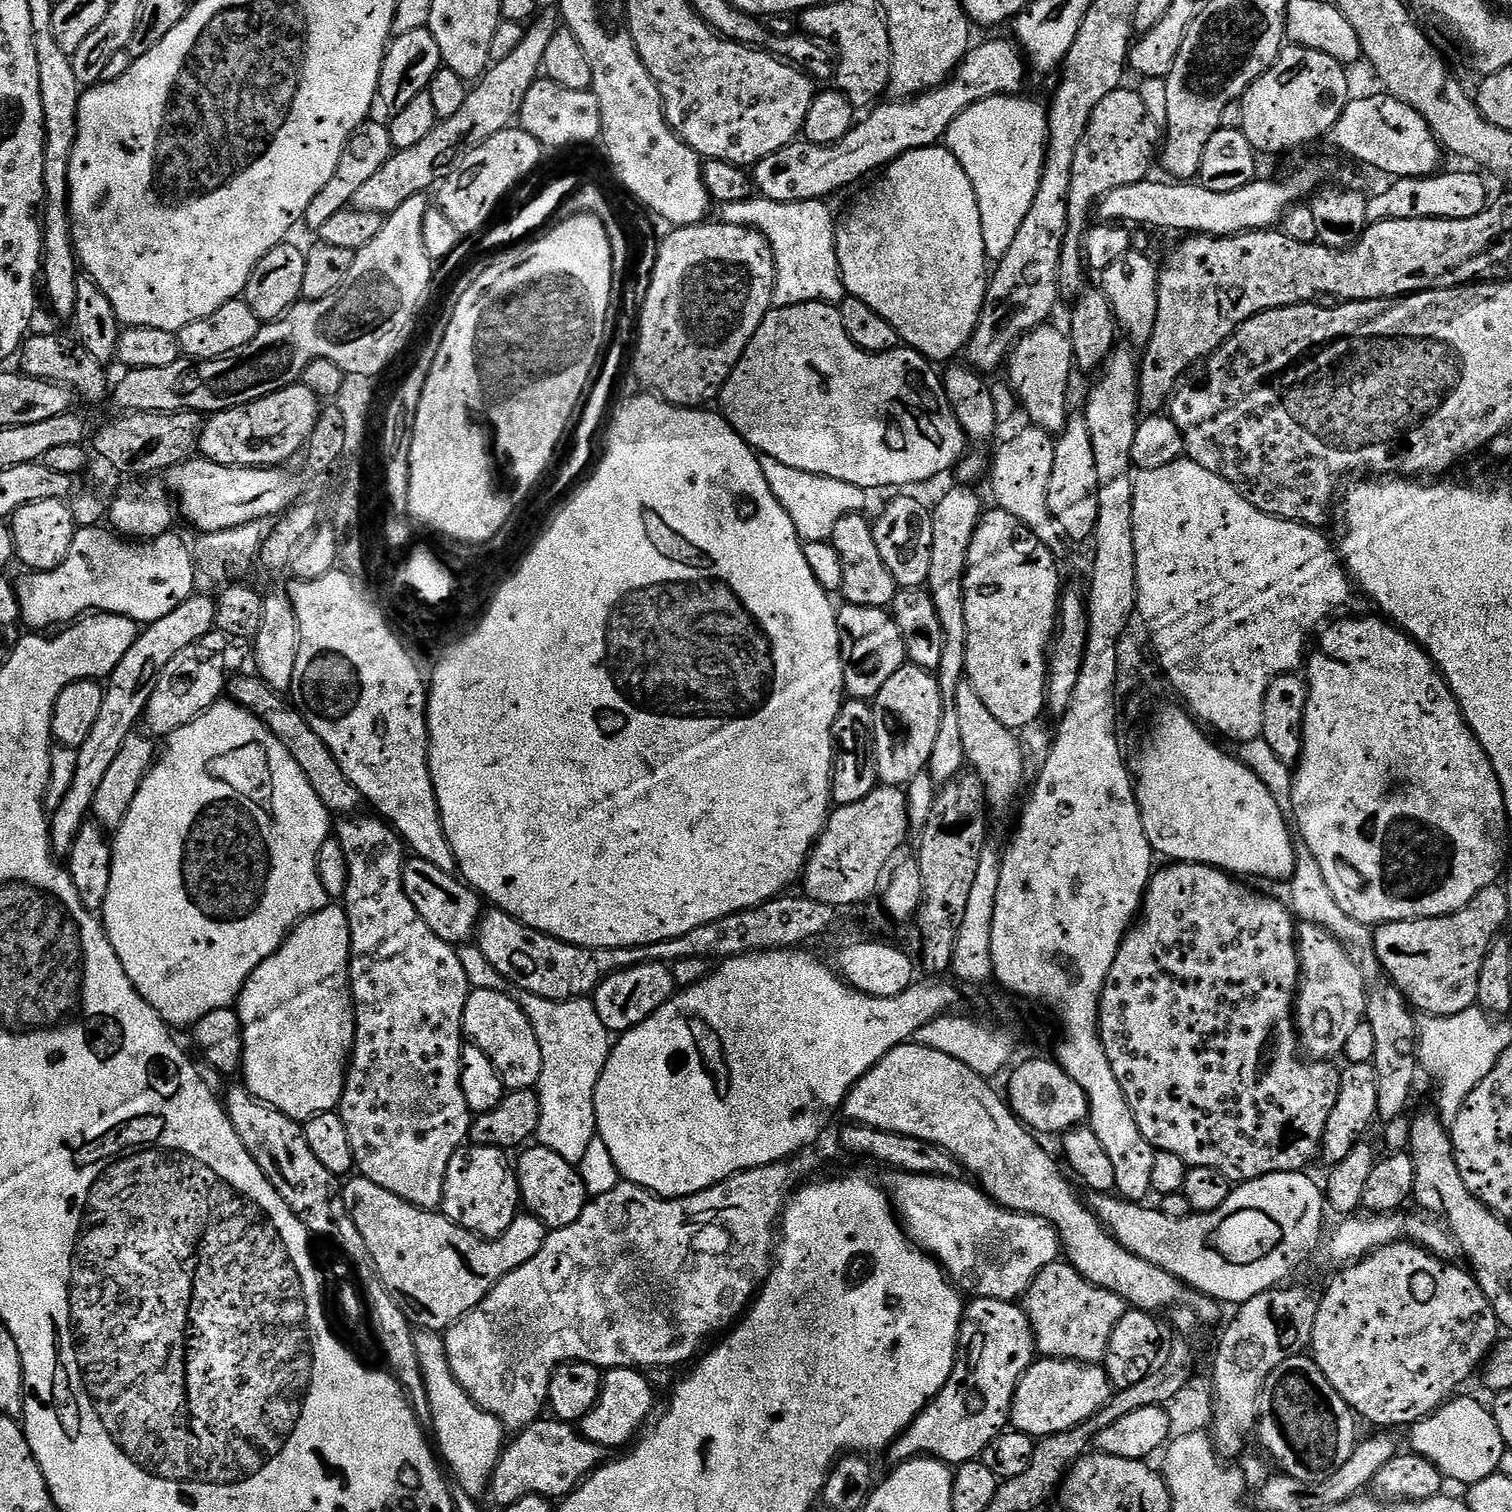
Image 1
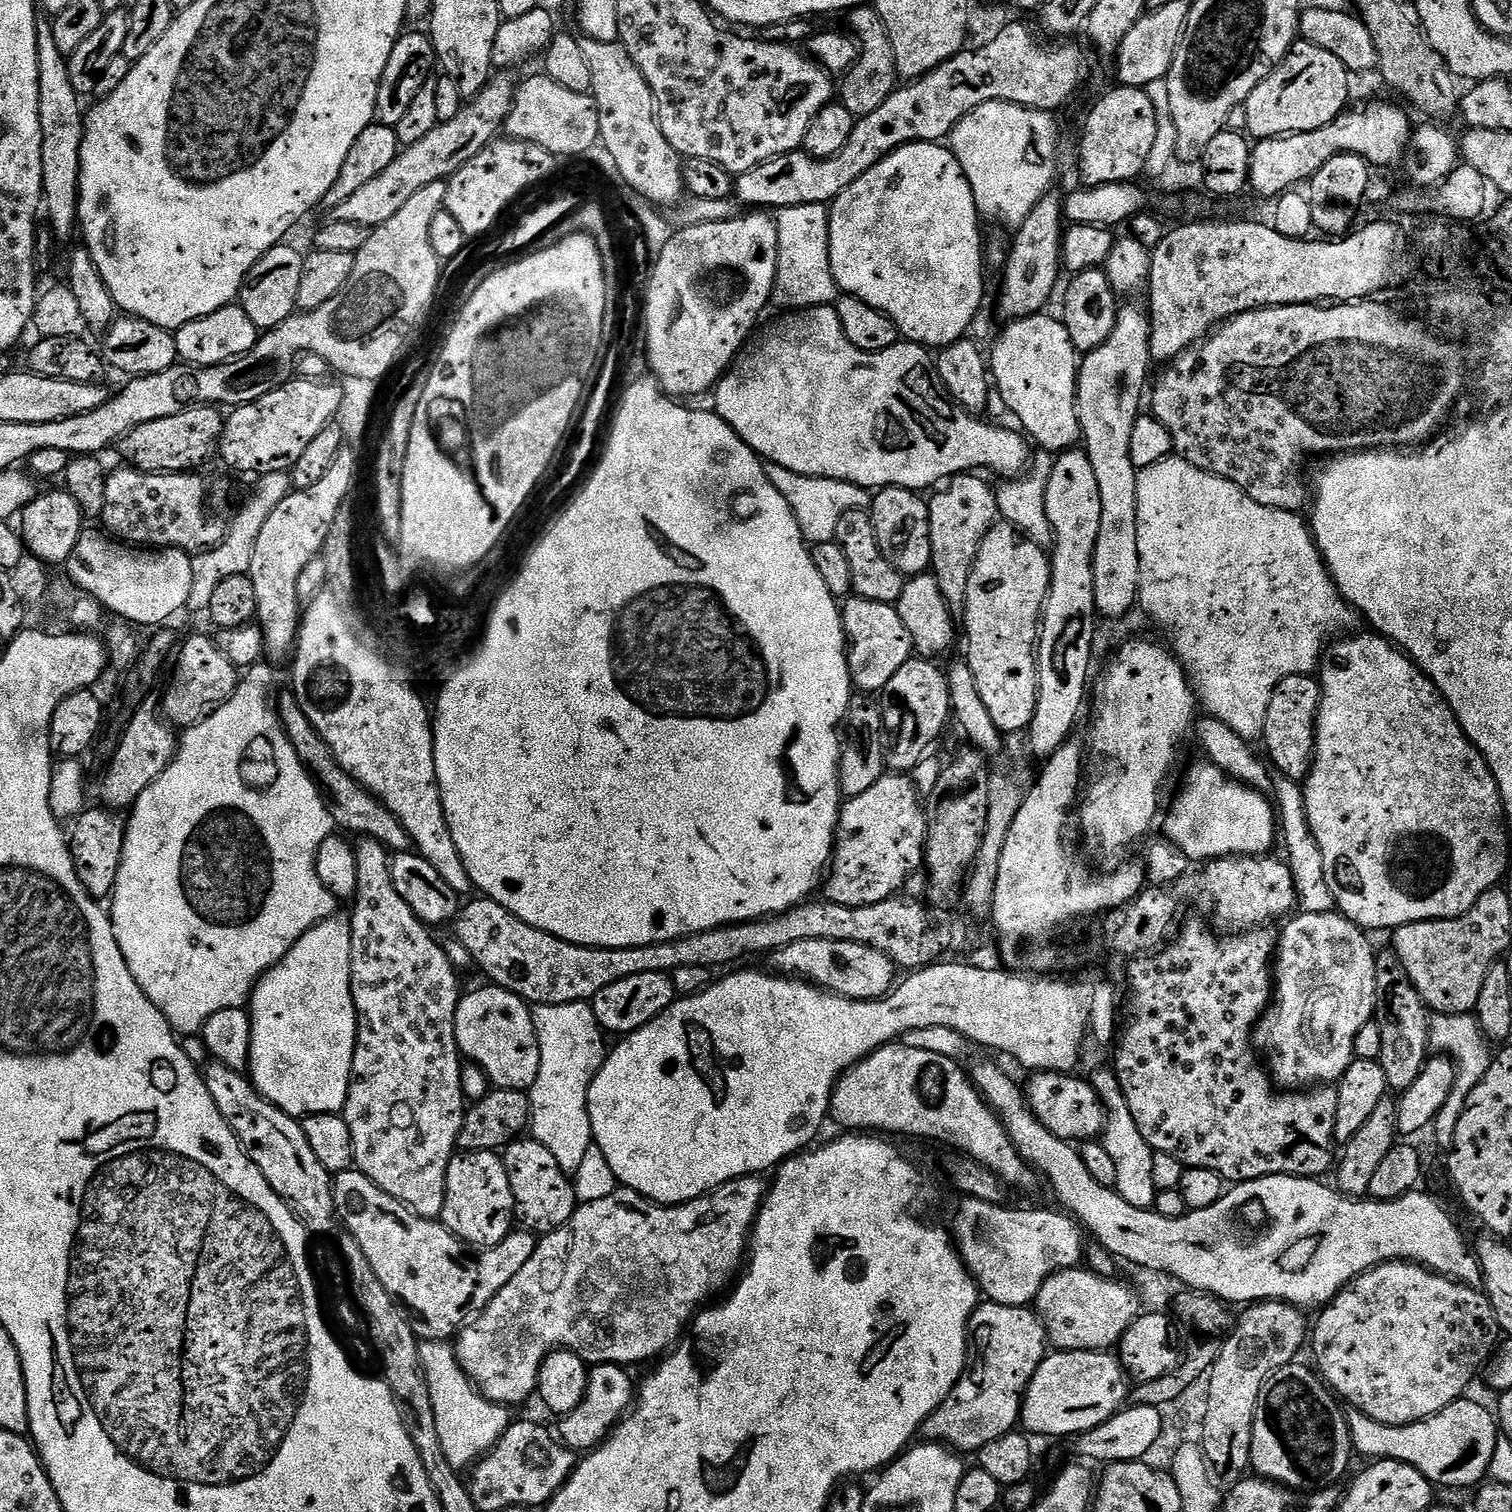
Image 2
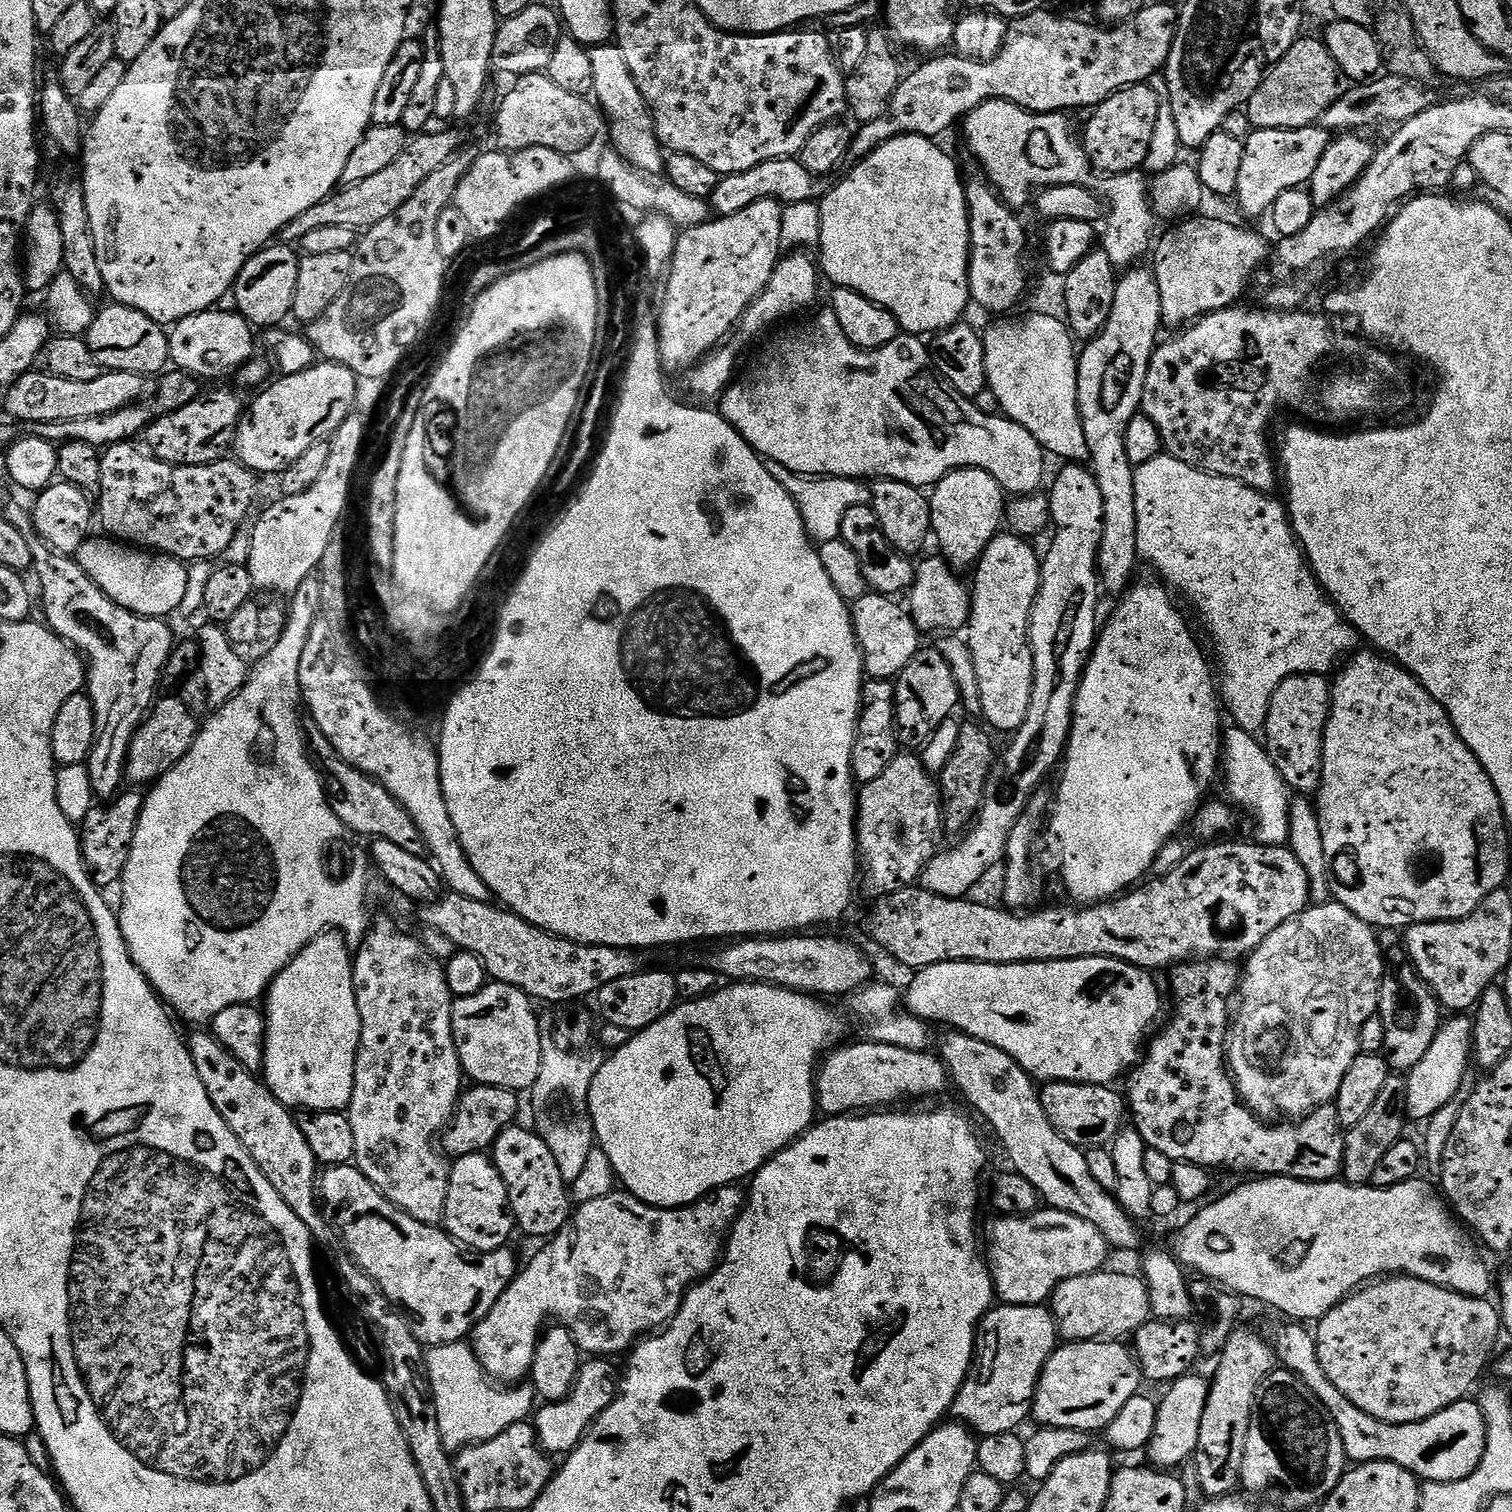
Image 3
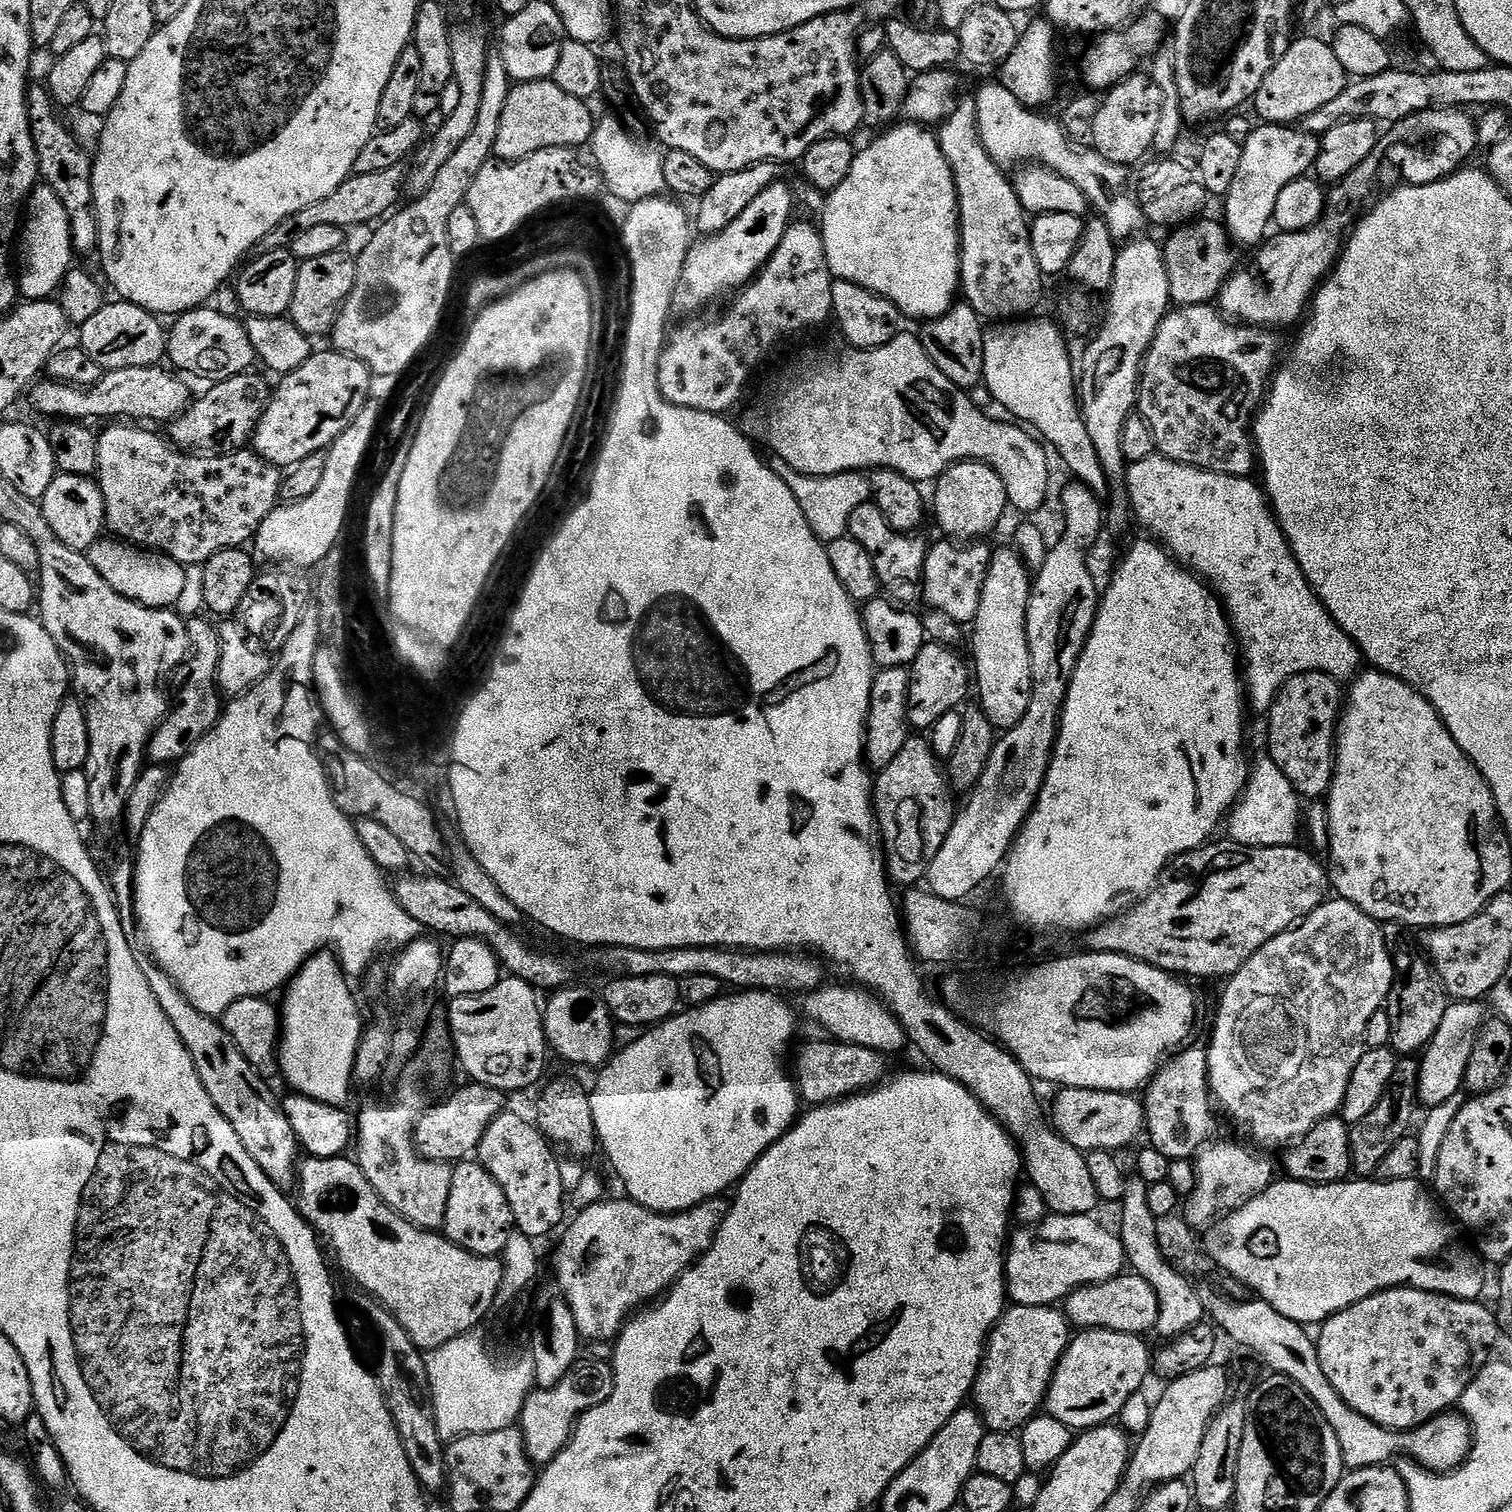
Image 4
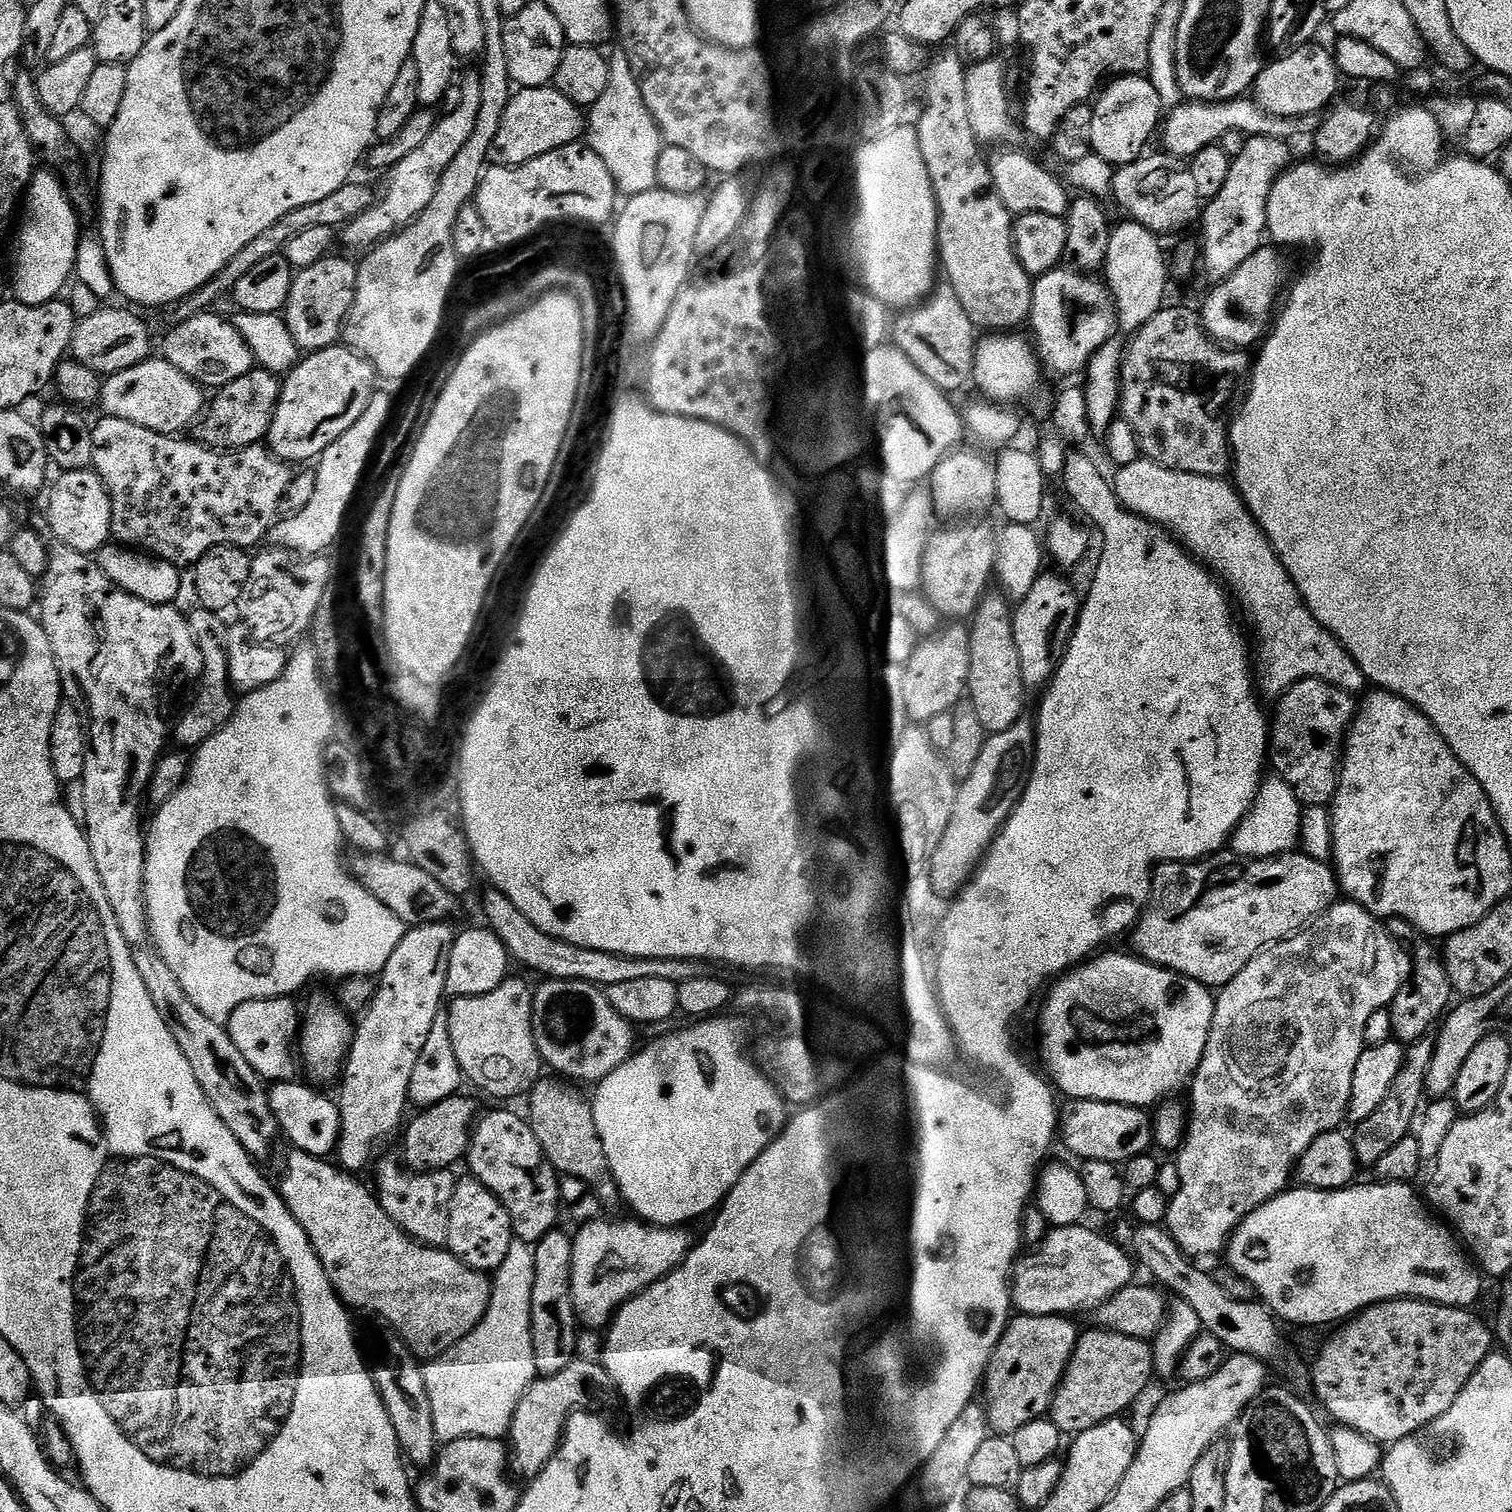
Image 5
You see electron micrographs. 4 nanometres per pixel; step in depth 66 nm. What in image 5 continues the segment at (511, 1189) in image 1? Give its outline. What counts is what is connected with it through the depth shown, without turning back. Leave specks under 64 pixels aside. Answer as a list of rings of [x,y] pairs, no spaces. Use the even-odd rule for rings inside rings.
[[[475,1178],[461,1179],[454,1190],[454,1198],[448,1204],[447,1251],[454,1253],[466,1266],[475,1272],[495,1273],[506,1262],[514,1239],[510,1214],[493,1192],[486,1190]]]

